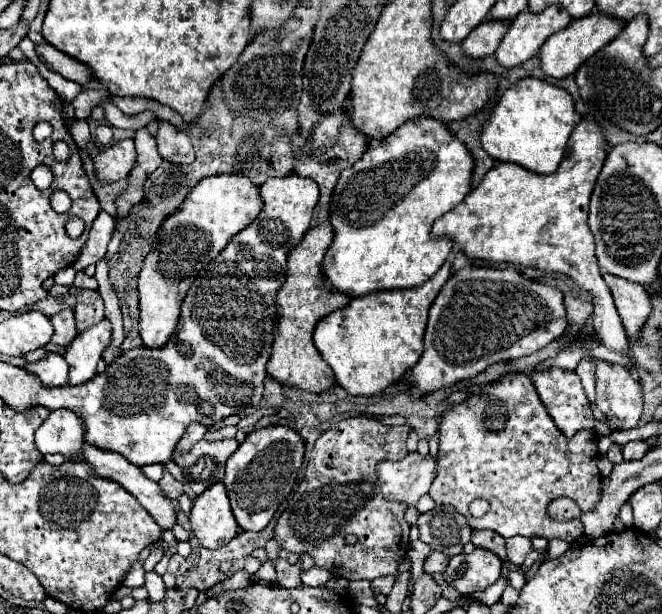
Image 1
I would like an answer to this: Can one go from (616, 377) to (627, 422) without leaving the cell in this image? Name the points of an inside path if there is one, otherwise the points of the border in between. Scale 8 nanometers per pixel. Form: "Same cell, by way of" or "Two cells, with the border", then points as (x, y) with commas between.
Same cell, by way of (629, 419)

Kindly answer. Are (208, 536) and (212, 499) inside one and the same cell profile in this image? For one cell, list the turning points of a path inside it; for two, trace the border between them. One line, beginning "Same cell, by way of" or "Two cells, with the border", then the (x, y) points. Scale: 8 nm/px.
Same cell, by way of (213, 518)

